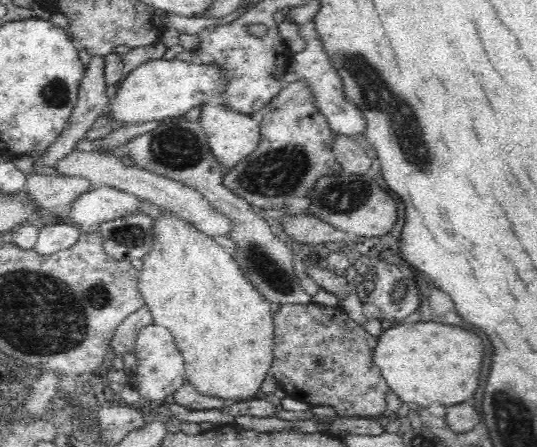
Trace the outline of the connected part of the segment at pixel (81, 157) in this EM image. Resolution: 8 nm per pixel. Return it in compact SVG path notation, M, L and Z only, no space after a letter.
M73 150L64 159L53 165L63 176L78 176L91 181L95 187L104 185L115 187L157 205L160 209L175 214L179 219L189 222L193 227L208 236L227 236L231 220L217 212L200 191L185 186L179 181L152 173L135 165L125 166L119 156L113 153L83 152Z

